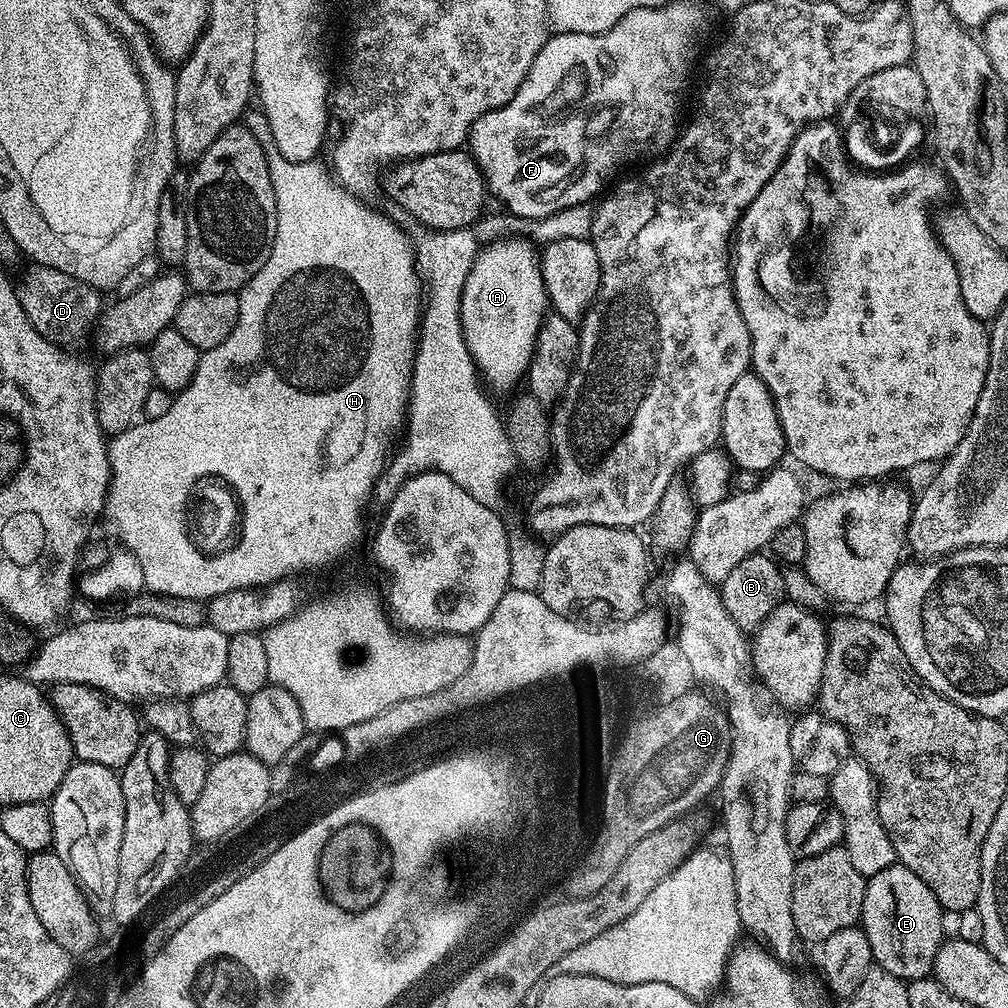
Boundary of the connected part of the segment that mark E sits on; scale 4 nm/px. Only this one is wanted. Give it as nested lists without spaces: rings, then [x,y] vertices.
[[[899,862],[870,876],[865,883],[860,924],[870,940],[873,961],[902,981],[927,979],[945,940],[943,911],[926,882]]]

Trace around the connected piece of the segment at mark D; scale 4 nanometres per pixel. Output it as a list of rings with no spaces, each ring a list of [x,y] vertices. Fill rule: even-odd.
[[[35,262],[29,265],[16,288],[16,296],[22,302],[22,310],[26,310],[26,318],[30,318],[34,330],[38,330],[42,338],[65,350],[72,350],[91,332],[93,335],[102,316],[102,292],[57,268]]]

